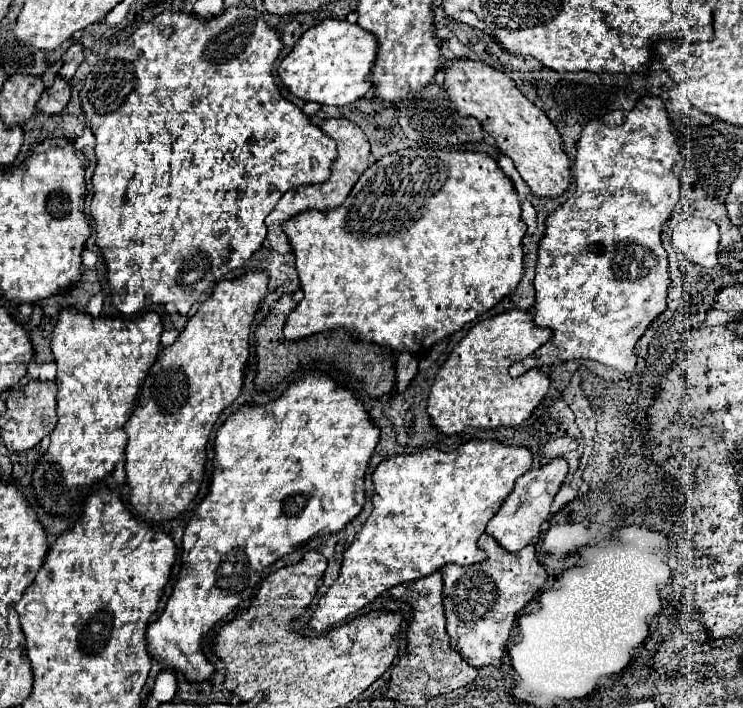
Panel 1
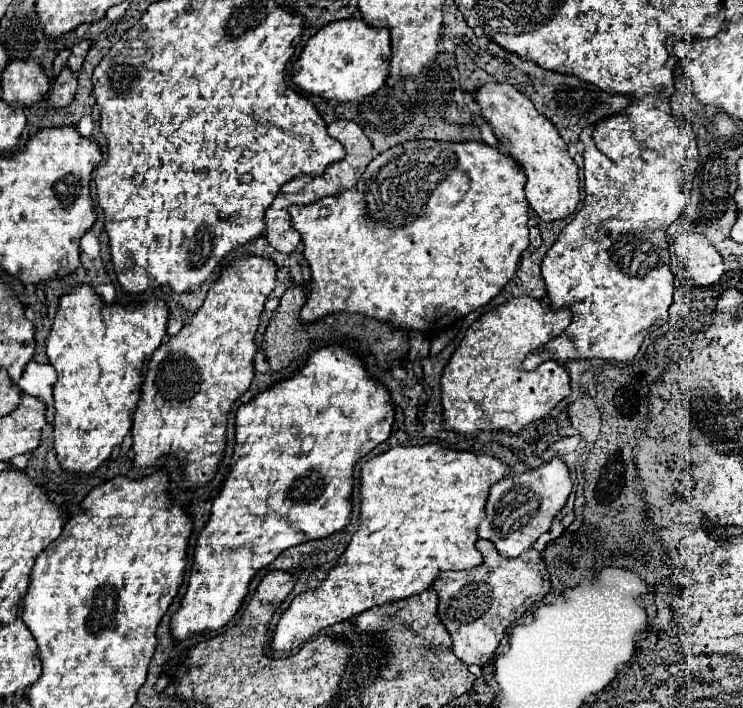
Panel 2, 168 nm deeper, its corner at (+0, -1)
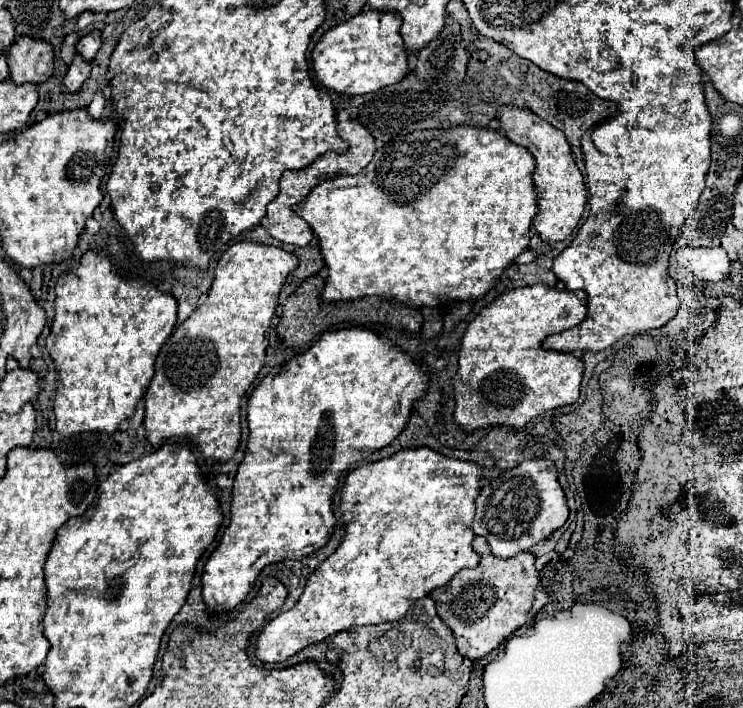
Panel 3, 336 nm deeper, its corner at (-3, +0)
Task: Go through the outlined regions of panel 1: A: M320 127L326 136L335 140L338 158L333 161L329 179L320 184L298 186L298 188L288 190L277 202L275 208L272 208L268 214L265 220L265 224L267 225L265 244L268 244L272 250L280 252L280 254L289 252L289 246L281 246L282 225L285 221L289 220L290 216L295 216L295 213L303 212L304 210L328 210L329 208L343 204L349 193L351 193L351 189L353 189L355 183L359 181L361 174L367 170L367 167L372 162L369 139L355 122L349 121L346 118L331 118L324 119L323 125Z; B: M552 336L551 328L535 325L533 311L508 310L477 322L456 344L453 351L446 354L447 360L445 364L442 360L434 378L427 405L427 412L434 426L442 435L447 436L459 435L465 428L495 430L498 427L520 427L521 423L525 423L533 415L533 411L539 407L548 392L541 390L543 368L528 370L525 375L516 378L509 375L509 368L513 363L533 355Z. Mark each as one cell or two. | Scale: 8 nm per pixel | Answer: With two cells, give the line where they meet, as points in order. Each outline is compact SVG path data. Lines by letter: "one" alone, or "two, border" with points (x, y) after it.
A: one
B: one

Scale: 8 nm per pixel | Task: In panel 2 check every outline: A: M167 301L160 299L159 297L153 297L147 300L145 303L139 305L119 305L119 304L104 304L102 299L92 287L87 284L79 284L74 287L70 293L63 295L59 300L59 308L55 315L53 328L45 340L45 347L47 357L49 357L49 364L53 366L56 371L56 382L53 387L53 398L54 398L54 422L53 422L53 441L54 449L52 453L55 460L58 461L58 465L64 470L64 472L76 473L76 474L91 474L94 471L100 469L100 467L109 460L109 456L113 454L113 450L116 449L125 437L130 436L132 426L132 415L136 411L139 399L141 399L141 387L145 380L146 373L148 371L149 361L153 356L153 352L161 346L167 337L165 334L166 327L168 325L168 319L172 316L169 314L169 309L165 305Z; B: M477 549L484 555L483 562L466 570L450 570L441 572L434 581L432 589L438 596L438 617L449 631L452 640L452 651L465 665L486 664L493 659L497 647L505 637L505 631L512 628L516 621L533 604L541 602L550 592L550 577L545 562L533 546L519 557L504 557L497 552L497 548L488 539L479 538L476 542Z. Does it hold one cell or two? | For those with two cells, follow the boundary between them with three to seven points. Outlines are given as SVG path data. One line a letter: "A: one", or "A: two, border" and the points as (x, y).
A: one
B: one

